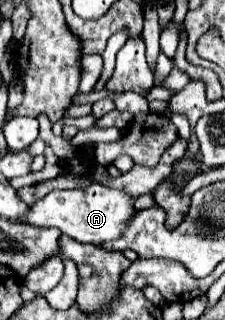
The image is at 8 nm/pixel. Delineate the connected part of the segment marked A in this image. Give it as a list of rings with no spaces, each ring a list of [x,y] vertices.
[[[91,184],[79,190],[53,190],[35,206],[29,208],[19,222],[31,224],[37,228],[59,228],[65,236],[81,242],[81,244],[99,244],[107,240],[115,240],[127,228],[131,216],[135,214],[133,198],[121,190],[113,190],[101,184]]]

